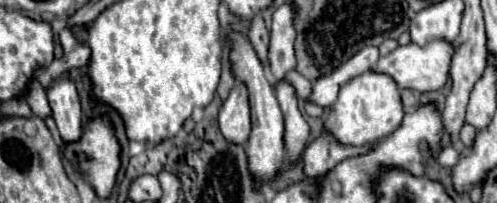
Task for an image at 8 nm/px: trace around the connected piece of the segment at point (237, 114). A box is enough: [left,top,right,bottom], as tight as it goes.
[219,81,251,143]

